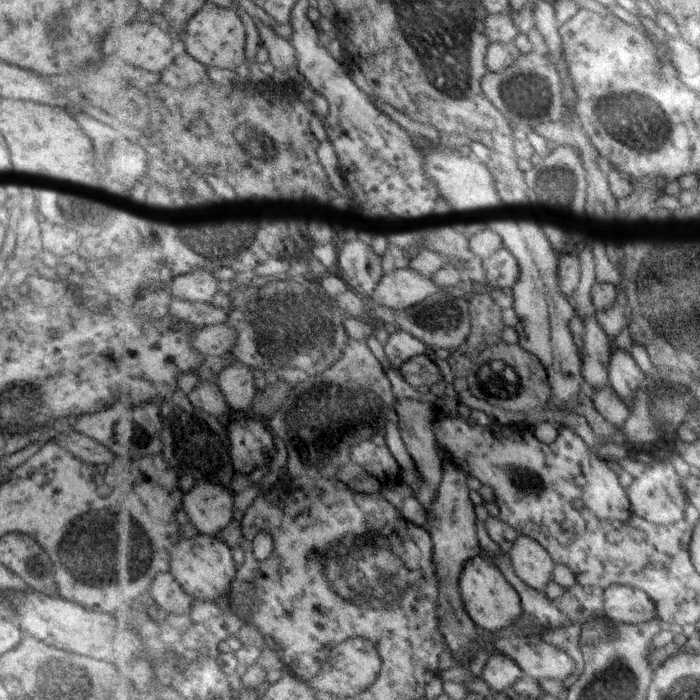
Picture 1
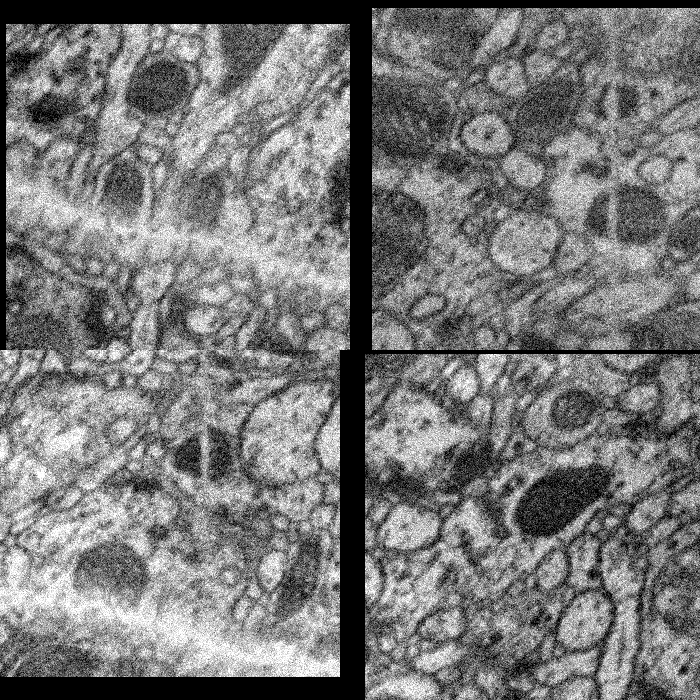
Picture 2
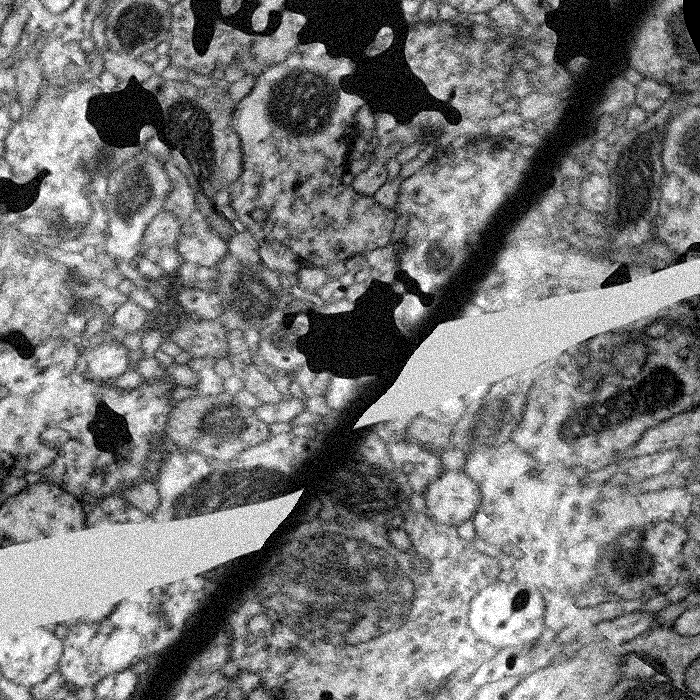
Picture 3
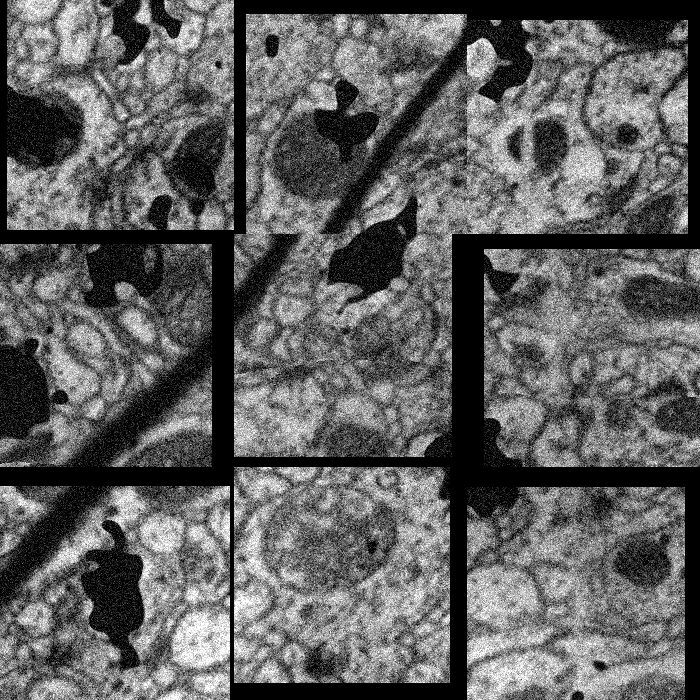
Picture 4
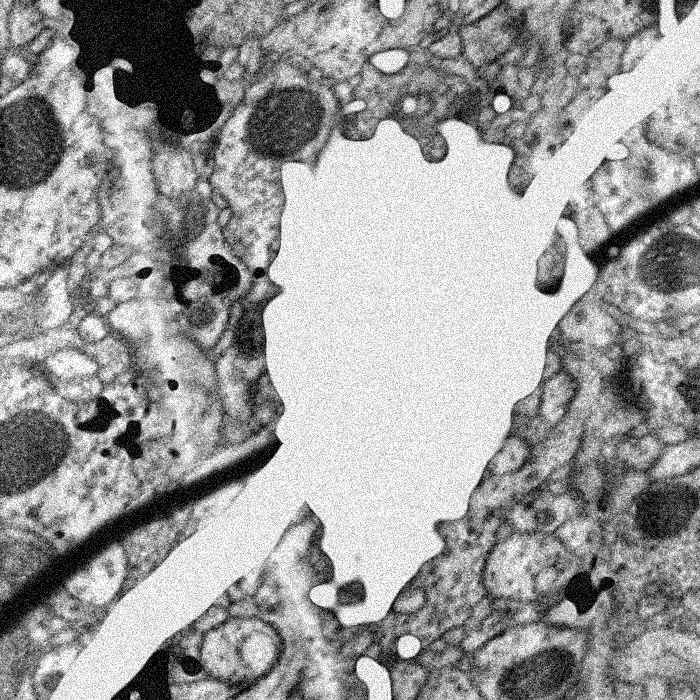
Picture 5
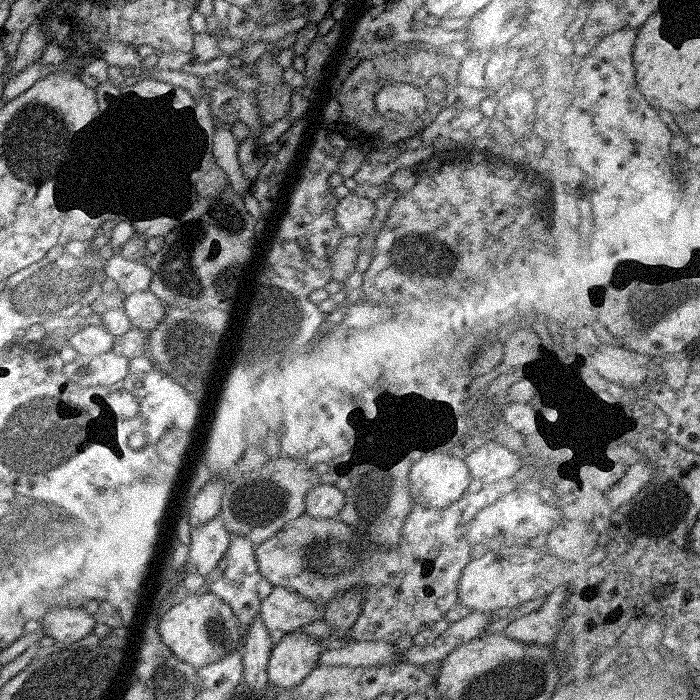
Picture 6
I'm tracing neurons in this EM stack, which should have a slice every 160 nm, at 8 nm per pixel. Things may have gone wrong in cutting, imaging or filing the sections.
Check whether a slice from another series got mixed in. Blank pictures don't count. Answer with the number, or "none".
none

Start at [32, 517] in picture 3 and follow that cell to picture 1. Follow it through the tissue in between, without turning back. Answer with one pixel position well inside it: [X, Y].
[659, 497]

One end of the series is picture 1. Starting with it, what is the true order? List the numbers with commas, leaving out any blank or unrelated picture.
1, 2, 3, 4, 5, 6

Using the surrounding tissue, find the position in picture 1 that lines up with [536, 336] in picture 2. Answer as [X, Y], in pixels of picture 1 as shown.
[197, 670]

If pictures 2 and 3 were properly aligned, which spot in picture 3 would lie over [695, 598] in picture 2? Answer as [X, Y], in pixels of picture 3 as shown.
[313, 602]

